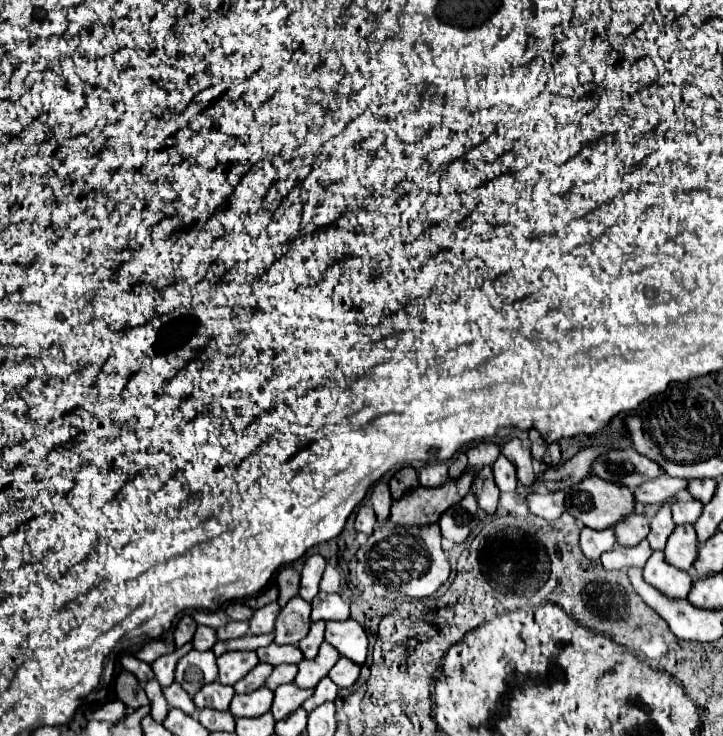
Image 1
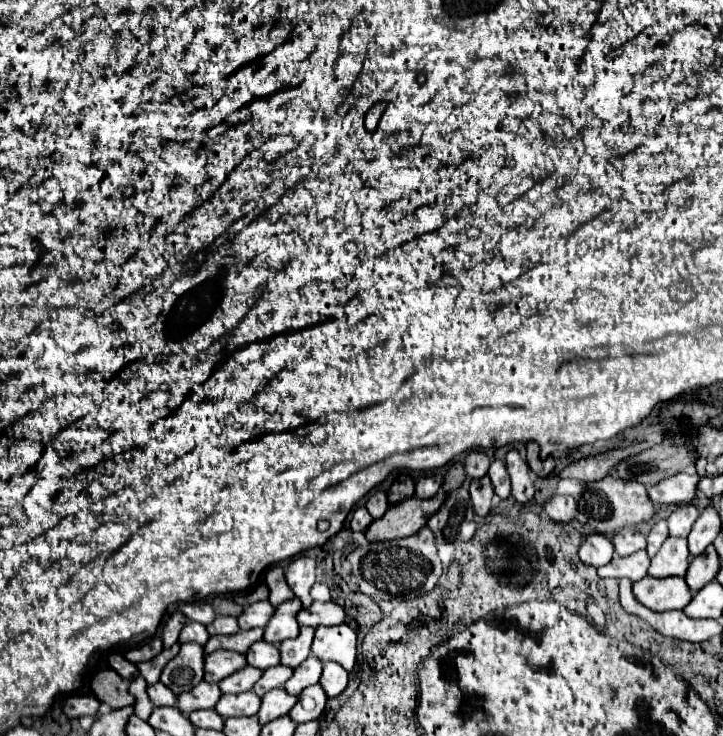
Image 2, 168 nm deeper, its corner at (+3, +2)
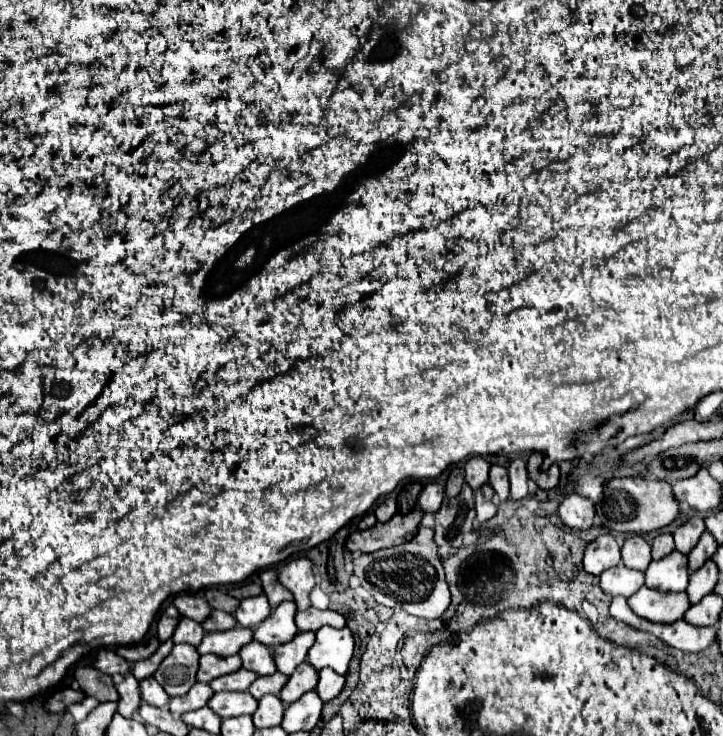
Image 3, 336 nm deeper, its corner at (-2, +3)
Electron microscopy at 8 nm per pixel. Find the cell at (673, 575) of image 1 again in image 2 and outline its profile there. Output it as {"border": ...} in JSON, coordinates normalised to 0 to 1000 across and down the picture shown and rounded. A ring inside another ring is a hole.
{"border":[[[898,781],[876,792],[876,808],[895,827],[911,830],[911,833],[931,830],[931,827],[947,827],[959,811],[953,798],[947,795],[947,787],[923,784],[920,789],[909,789]]]}

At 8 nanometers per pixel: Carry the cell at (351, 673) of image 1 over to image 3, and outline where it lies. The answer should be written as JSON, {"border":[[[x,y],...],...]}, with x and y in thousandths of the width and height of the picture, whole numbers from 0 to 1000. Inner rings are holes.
{"border":[[[448,908],[443,910],[443,927],[437,932],[437,940],[448,954],[454,954],[473,940],[476,929],[479,929],[479,918],[465,916],[459,908]]]}

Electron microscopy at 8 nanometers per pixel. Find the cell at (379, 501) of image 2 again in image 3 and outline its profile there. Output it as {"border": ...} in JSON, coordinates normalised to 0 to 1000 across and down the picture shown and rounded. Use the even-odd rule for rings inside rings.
{"border":[[[534,677],[534,679],[526,682],[526,685],[520,688],[520,693],[517,693],[523,709],[537,709],[548,696],[550,696],[550,690],[548,690],[548,679],[545,679],[545,677]]]}

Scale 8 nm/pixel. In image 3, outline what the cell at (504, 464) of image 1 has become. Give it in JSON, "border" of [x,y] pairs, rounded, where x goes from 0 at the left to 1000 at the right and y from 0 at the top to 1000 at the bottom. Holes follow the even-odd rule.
{"border":[[[683,630],[678,636],[678,652],[675,655],[680,658],[680,663],[686,666],[692,679],[703,679],[703,674],[705,674],[705,649],[703,649],[703,639],[697,633]]]}

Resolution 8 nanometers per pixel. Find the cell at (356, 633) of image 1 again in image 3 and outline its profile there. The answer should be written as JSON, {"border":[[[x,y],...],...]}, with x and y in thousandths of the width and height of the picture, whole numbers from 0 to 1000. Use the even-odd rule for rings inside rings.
{"border":[[[443,853],[437,872],[426,886],[426,899],[437,908],[462,908],[467,916],[479,916],[490,889],[490,864],[481,853]]]}

